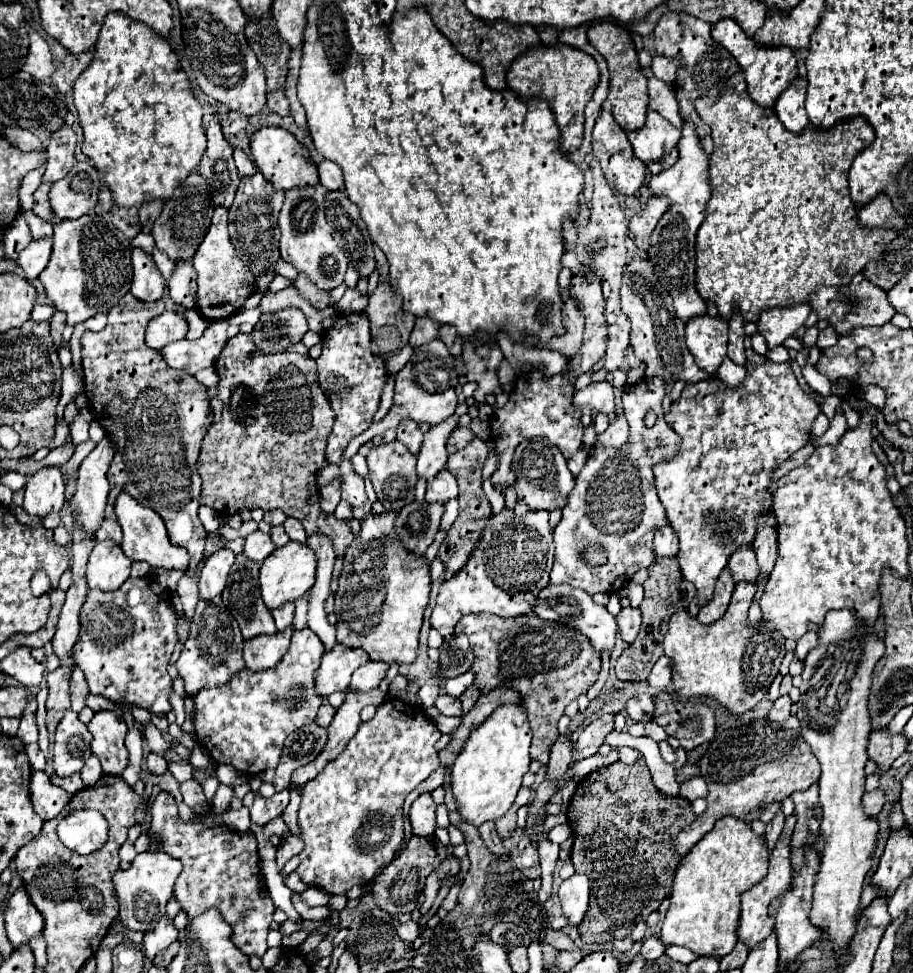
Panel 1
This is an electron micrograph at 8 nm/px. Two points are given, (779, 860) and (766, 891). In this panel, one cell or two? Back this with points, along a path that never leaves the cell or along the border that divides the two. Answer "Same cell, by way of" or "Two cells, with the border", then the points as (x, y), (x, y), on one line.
Same cell, by way of (773, 877)

